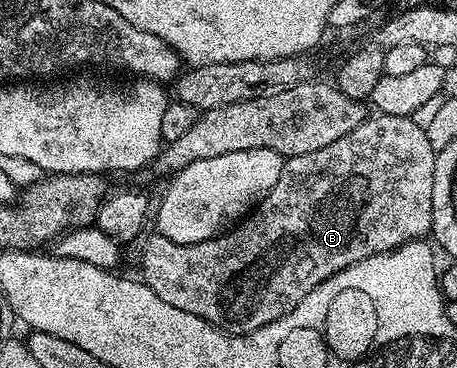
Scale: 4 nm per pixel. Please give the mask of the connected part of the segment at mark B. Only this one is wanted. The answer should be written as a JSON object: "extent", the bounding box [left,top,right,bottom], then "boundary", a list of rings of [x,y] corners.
{"extent":[138,115,437,333],"boundary":[[[379,115],[369,116],[350,135],[342,135],[335,143],[329,143],[318,151],[310,151],[306,155],[294,155],[287,158],[282,167],[282,175],[278,175],[278,183],[270,187],[270,191],[264,200],[243,218],[239,223],[231,226],[218,237],[211,237],[202,243],[174,243],[174,239],[166,239],[166,235],[159,232],[147,240],[147,246],[143,250],[142,261],[138,266],[145,285],[162,299],[162,303],[171,303],[178,307],[178,311],[186,311],[190,315],[198,315],[206,323],[210,323],[213,329],[220,329],[224,333],[249,333],[258,331],[258,327],[266,327],[275,321],[281,321],[286,314],[294,311],[314,287],[318,287],[326,279],[330,279],[336,273],[341,273],[346,267],[358,263],[367,257],[373,257],[379,253],[389,253],[404,245],[407,241],[419,241],[427,238],[432,231],[432,196],[434,195],[434,163],[436,162],[437,150],[430,147],[428,131],[418,127],[410,117],[402,115]]]}

